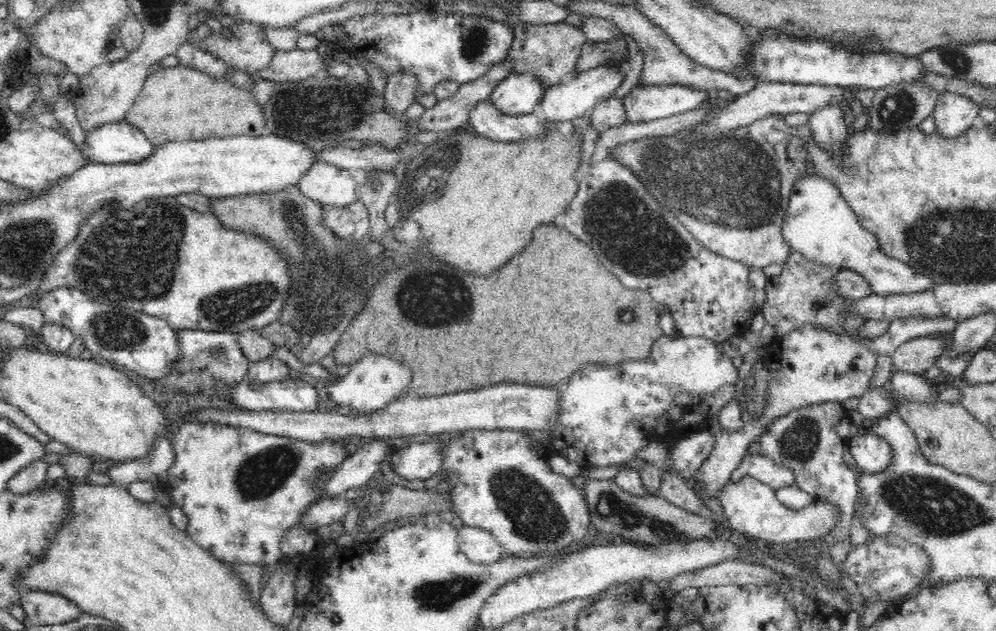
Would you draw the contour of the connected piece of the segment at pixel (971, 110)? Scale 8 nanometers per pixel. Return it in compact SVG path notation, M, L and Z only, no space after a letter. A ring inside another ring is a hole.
M951 92L942 93L933 113L938 135L954 139L979 124L980 107L970 98Z

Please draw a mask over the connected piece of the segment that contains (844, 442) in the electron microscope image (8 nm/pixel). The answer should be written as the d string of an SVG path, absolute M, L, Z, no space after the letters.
M828 401L774 419L757 440L762 446L762 455L767 454L778 466L792 470L795 485L800 490L807 492L815 501L829 502L839 508L839 521L829 530L836 542L850 536L850 522L860 490L856 473L842 459L850 440L847 436L850 420L849 411L843 403Z

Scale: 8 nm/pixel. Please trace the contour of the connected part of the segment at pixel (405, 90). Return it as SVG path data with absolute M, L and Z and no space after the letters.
M396 72L388 76L385 84L384 101L386 111L392 117L402 117L408 107L417 100L415 94L417 76L409 72Z

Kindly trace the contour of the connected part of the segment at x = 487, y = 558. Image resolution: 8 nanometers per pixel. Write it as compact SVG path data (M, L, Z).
M462 525L457 538L459 549L476 564L492 564L505 557L497 538L480 527Z

